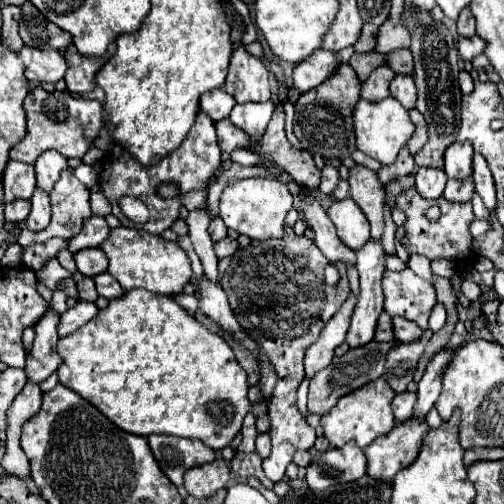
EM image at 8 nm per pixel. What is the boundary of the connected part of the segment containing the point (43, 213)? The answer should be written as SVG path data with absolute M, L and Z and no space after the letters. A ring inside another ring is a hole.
M41 188L35 190L31 198L31 212L27 218L27 228L29 230L43 230L51 222L51 206L49 206L49 194Z

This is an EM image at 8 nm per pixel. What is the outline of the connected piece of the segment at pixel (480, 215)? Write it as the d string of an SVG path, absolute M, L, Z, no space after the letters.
M475 192L471 198L474 215L477 219L487 219L489 211L485 208L482 199Z

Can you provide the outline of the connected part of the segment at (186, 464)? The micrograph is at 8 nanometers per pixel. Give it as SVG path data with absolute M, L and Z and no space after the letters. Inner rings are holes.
M153 434L147 440L159 468L175 486L183 484L185 470L207 464L215 458L215 452L199 440L161 436L161 434L159 436Z

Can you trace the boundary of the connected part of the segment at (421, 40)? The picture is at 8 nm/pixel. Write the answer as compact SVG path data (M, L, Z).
M405 6L401 14L403 26L411 34L411 54L413 54L413 80L417 86L417 104L415 108L425 116L429 126L429 140L415 154L415 162L419 166L441 168L443 166L443 152L457 140L459 132L459 102L461 102L461 88L459 88L459 54L455 48L455 40L443 22L431 18L429 12Z

